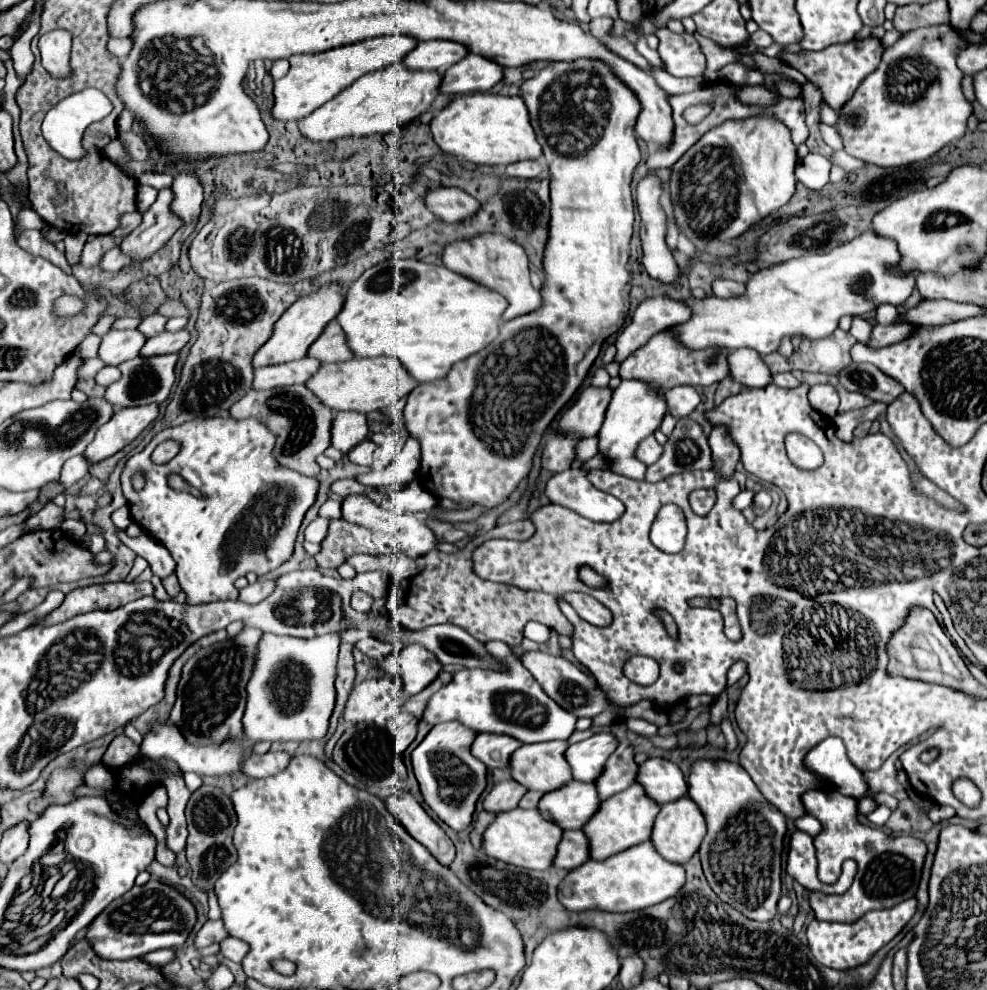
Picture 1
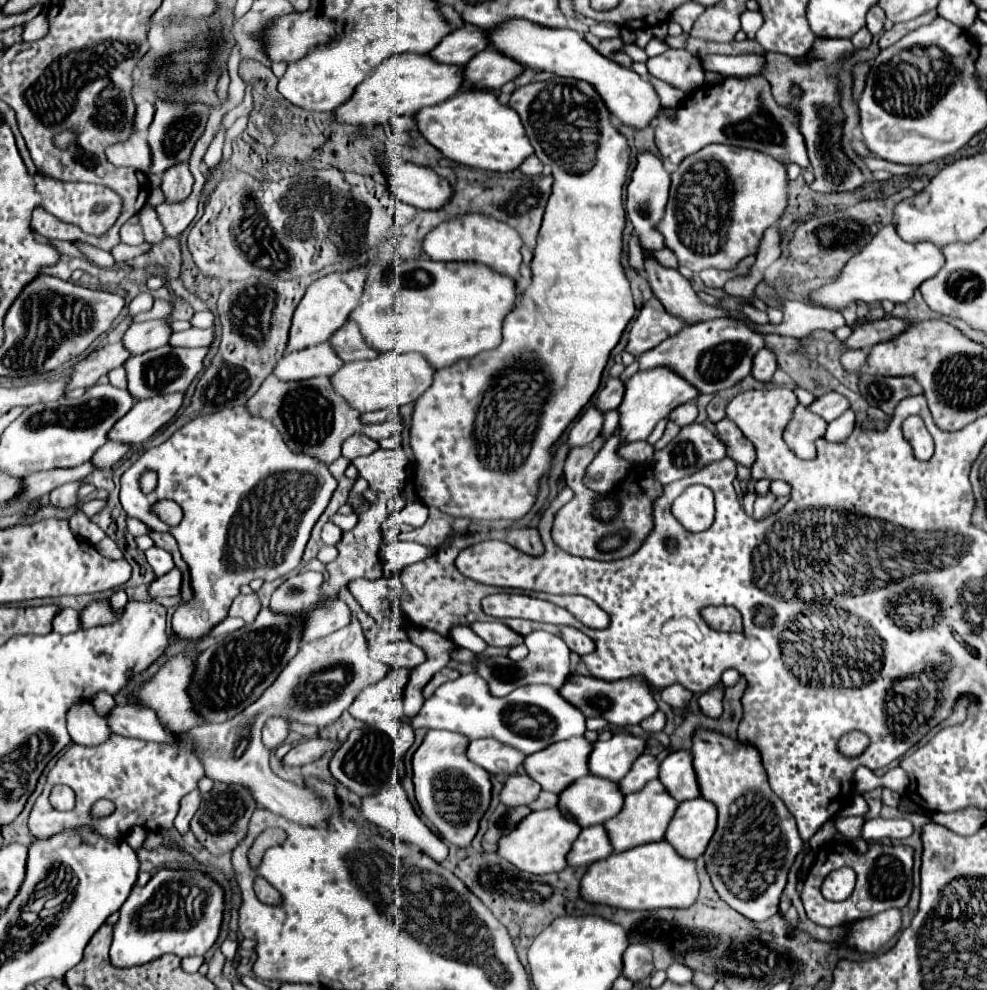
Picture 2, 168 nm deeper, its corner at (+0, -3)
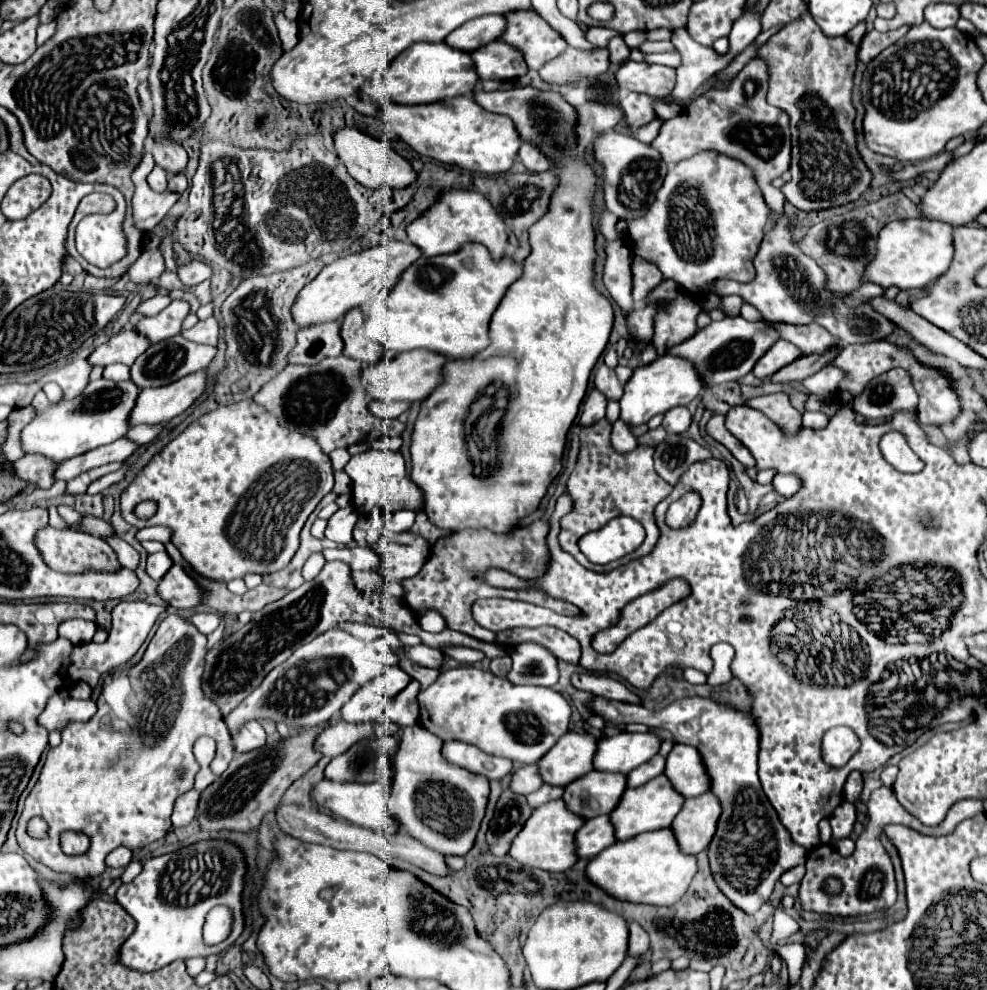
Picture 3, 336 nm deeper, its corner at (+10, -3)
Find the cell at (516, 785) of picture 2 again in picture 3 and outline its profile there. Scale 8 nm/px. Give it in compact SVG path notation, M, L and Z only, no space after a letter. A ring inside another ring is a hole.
M523 765L519 771L513 773L513 779L511 779L511 791L519 795L529 795L537 791L541 785L543 785L543 779L541 779L541 773L537 771L537 765Z

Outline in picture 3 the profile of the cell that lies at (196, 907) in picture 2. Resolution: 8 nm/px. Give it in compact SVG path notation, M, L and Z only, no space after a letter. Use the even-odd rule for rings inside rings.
M225 839L197 841L179 851L145 861L143 871L131 883L123 883L115 895L119 905L137 921L135 933L121 945L121 963L139 971L157 971L175 959L209 957L225 951L241 935L245 925L242 903L245 873L247 863L241 847ZM215 905L231 907L235 925L221 945L207 947L203 945L201 929L205 915Z

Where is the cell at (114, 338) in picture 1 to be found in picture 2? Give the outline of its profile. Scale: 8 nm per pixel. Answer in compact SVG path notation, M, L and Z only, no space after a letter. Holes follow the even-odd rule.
M163 319L133 323L123 335L123 345L127 347L127 351L131 351L131 355L143 355L145 351L167 345L169 335L169 325Z

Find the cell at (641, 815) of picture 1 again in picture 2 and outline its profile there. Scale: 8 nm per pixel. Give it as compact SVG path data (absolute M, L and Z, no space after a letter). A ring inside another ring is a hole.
M653 779L641 791L627 795L623 801L623 811L619 811L615 817L611 817L603 823L603 827L609 835L609 841L613 845L613 851L621 853L621 851L645 845L645 843L661 841L677 807L679 807L679 803L675 799L671 799L671 795L665 791L665 787L659 783L659 779Z

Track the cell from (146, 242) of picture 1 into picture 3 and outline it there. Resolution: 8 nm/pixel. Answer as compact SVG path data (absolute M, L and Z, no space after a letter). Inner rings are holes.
M153 139L151 153L159 167L167 169L167 173L179 173L187 165L187 153L181 143L169 143L169 139Z

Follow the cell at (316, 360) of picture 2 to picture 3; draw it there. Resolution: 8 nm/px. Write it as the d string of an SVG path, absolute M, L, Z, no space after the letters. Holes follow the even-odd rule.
M339 321L317 323L303 327L297 333L297 347L289 355L289 363L315 365L327 357L337 357L343 351L343 339L339 335Z

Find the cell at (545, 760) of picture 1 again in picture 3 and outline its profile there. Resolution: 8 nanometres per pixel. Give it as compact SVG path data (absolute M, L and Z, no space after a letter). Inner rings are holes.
M565 733L553 749L539 761L539 771L545 783L565 787L593 769L593 755L599 739L591 733Z

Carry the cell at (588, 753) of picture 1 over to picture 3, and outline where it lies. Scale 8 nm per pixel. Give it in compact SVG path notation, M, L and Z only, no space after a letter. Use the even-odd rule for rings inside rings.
M619 733L615 737L599 739L599 749L595 755L597 771L617 771L629 773L635 767L649 761L659 753L661 737L657 733Z

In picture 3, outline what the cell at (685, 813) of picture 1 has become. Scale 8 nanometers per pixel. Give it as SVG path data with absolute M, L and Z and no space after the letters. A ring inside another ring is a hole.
M711 791L687 799L671 825L681 849L691 855L707 849L709 839L713 839L713 831L717 831L719 815L721 803Z

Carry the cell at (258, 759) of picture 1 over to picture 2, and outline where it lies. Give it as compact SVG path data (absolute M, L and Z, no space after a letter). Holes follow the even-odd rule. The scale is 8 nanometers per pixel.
M311 739L311 741L301 741L297 745L293 745L293 749L281 759L283 765L295 767L295 765L307 765L311 761L315 761L317 757L321 757L325 751L333 751L337 749L339 743L333 745L333 741L327 739Z

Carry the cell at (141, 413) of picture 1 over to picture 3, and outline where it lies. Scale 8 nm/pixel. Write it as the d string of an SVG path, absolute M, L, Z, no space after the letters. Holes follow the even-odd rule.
M207 369L191 373L165 387L143 389L131 413L131 425L163 423L185 413L207 389Z

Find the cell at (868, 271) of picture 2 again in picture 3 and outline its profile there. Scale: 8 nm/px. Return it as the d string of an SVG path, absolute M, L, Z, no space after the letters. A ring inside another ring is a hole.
M903 219L891 221L879 231L877 255L865 269L865 281L881 287L897 285L899 289L925 287L929 281L941 277L953 259L953 227L929 219Z

